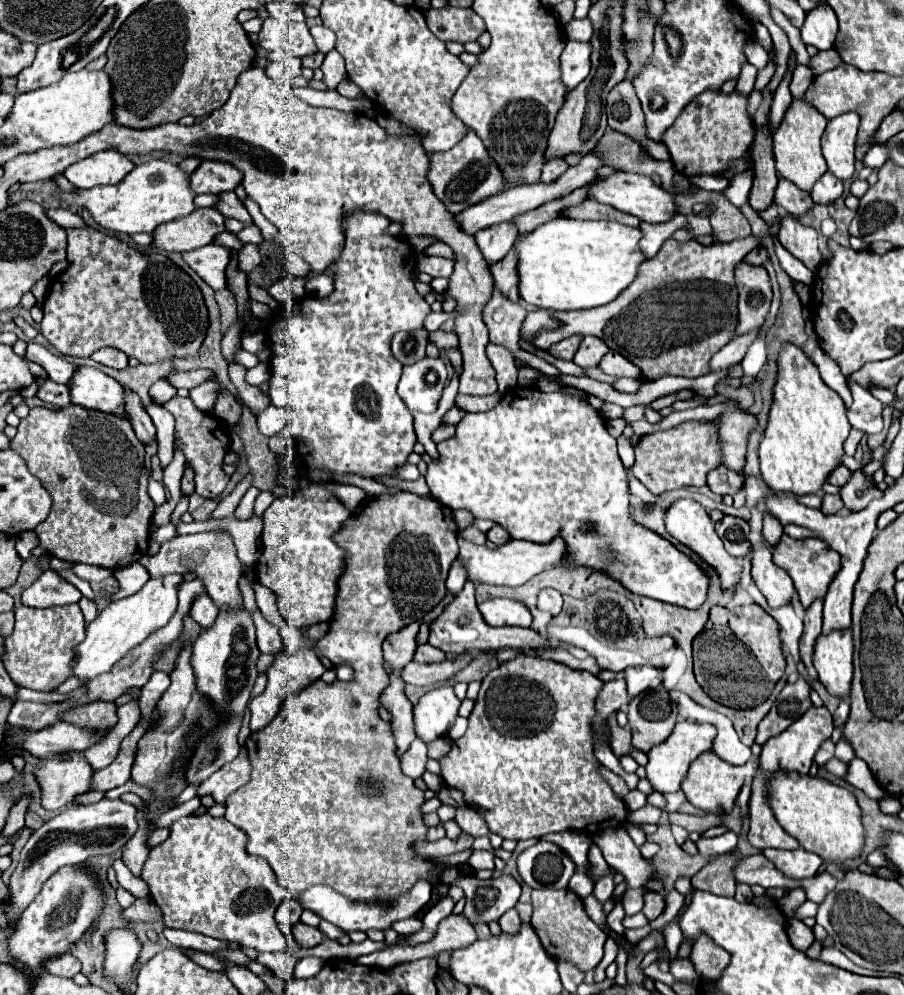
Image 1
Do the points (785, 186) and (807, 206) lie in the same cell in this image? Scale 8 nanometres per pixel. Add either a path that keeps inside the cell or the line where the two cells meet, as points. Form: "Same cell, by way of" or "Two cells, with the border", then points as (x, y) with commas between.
Same cell, by way of (804, 206)

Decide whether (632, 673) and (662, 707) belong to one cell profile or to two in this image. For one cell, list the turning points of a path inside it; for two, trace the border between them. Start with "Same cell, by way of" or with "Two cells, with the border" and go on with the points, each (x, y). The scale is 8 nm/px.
Two cells, with the border (631, 698), (638, 696), (643, 692), (649, 691), (650, 689), (659, 689)

